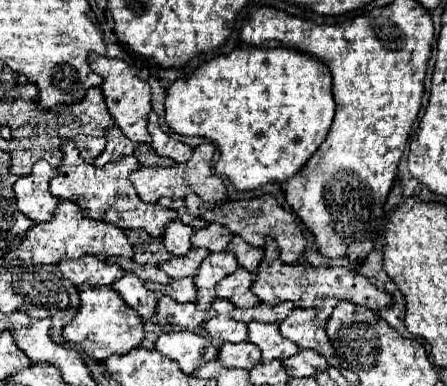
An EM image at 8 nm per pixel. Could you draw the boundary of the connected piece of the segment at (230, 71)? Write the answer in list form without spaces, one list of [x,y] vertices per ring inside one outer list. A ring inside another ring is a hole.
[[[236,47],[234,51],[230,51],[228,55],[218,55],[210,61],[204,61],[192,75],[188,77],[180,77],[176,79],[168,91],[166,91],[166,101],[164,101],[164,109],[166,109],[166,125],[170,131],[178,133],[178,135],[190,135],[190,137],[206,137],[212,139],[212,143],[218,147],[218,159],[214,163],[214,169],[220,177],[226,177],[236,189],[258,189],[268,181],[286,181],[292,175],[296,175],[304,163],[312,157],[312,153],[320,147],[320,143],[326,139],[328,129],[332,125],[334,119],[334,99],[332,99],[332,75],[330,69],[324,67],[324,63],[320,63],[318,59],[294,51],[294,49],[286,49],[286,47],[276,47],[276,49],[264,49],[264,47]]]

